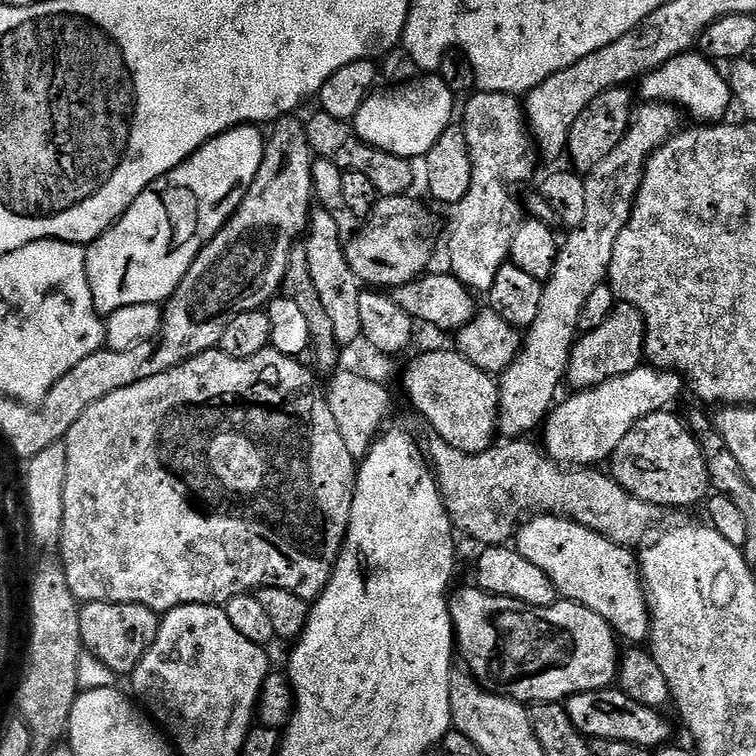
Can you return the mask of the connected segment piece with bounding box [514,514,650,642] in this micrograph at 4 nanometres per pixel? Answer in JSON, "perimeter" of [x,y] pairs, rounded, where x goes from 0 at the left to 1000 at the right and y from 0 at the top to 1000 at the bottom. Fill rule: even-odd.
{"perimeter":[[[709,680],[694,687],[684,697],[680,705],[680,724],[690,733],[690,738],[696,738],[696,743],[704,743],[706,749],[712,749],[712,754],[717,754],[717,759],[722,759],[722,765],[728,765],[728,770],[745,792],[786,807],[786,812],[795,815],[810,829],[816,843],[856,848],[860,811],[854,798],[852,769],[847,765],[843,739],[831,731],[835,729],[827,721],[815,720],[765,690],[750,688],[747,683]]]}

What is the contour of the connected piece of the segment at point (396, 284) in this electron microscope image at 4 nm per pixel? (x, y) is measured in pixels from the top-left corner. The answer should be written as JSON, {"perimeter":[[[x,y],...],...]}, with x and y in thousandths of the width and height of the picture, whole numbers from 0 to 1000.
{"perimeter":[[[538,258],[499,263],[491,286],[480,292],[471,311],[459,319],[455,339],[463,349],[463,357],[468,357],[468,362],[476,369],[478,377],[491,378],[497,384],[522,384],[567,358],[566,348],[571,344],[571,296],[566,292],[565,278],[540,263]]]}

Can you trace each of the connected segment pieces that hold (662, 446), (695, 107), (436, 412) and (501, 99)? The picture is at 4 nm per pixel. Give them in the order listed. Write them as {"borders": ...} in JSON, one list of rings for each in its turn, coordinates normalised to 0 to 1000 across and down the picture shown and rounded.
{"borders":[[[[889,542],[861,545],[854,553],[845,556],[823,579],[817,595],[807,610],[807,628],[824,643],[836,656],[847,663],[873,672],[915,672],[919,667],[930,668],[939,655],[939,636],[934,606],[926,594],[926,585],[921,581],[914,565],[905,561],[889,546]]],[[[911,66],[893,74],[873,90],[866,90],[845,107],[848,134],[860,138],[886,138],[901,149],[917,153],[921,161],[952,161],[959,157],[963,142],[970,142],[967,110],[956,94],[951,95],[948,86],[931,74]]],[[[561,466],[534,492],[540,529],[561,549],[570,570],[577,571],[601,595],[632,601],[649,593],[659,577],[661,511],[632,484],[616,479],[607,466]]],[[[630,119],[619,130],[611,138],[611,168],[624,216],[624,234],[616,262],[601,272],[603,282],[598,286],[598,308],[593,312],[593,344],[598,348],[598,364],[626,388],[644,389],[661,353],[673,348],[680,310],[690,295],[689,266],[683,266],[672,243],[696,242],[709,217],[704,213],[706,196],[696,173],[696,149],[684,128]]]]}

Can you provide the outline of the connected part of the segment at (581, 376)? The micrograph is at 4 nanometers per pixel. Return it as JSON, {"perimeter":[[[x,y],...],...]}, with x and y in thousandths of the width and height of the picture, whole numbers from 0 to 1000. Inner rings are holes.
{"perimeter":[[[824,399],[816,401],[815,406],[811,407],[810,414],[804,417],[804,423],[802,426],[796,426],[796,431],[791,431],[786,437],[780,437],[779,439],[771,440],[763,448],[762,454],[757,456],[757,476],[751,481],[751,495],[749,499],[750,512],[757,512],[757,516],[771,516],[774,513],[784,513],[786,511],[791,511],[796,505],[802,505],[807,500],[817,500],[823,495],[833,495],[833,489],[839,489],[840,487],[848,485],[849,478],[852,476],[852,417],[848,415],[844,409],[839,405],[833,405],[832,402],[827,402]]]}

